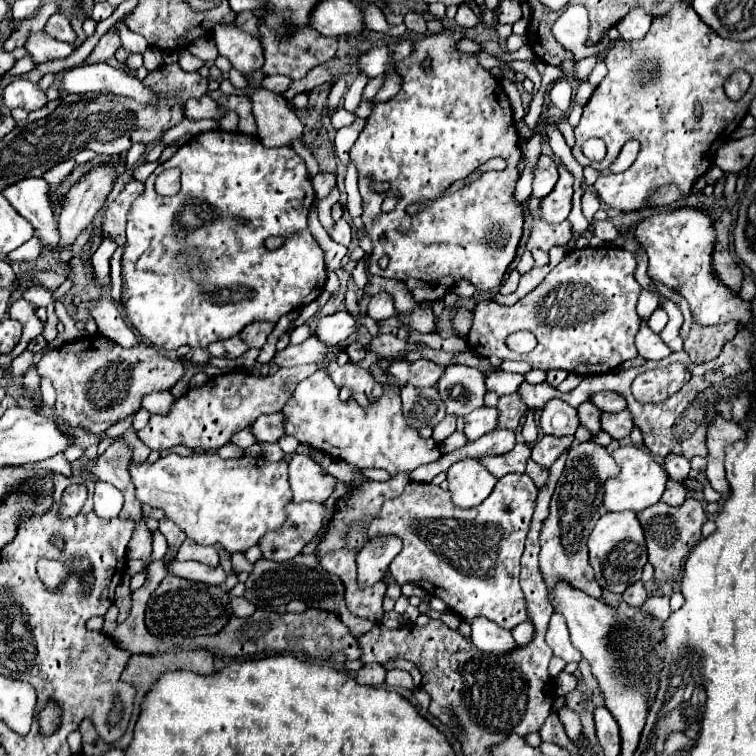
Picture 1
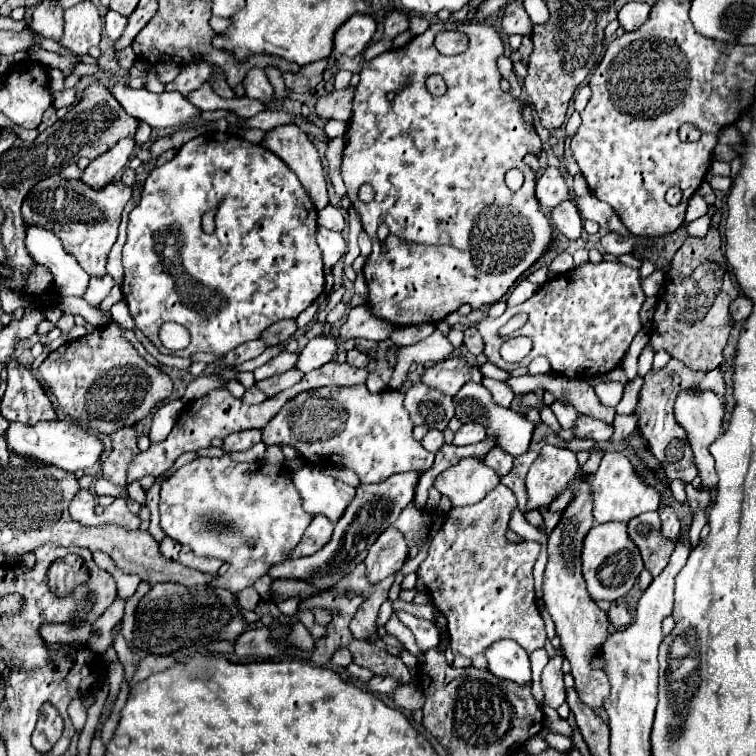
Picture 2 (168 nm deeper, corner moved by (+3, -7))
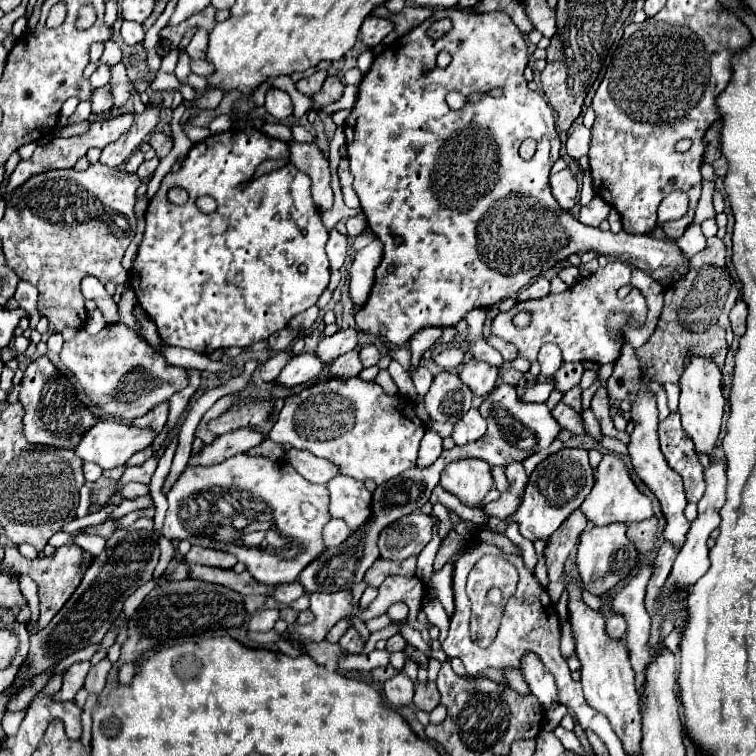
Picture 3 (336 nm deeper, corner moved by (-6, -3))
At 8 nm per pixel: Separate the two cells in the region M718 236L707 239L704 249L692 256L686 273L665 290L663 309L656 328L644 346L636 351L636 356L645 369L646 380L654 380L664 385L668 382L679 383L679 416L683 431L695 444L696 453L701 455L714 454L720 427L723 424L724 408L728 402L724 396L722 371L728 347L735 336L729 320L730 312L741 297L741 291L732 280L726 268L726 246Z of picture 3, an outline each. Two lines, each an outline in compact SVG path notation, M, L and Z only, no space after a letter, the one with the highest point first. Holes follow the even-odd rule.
M717 235L708 238L704 249L690 259L686 273L683 273L680 279L677 279L671 287L667 287L665 290L663 309L656 328L648 342L639 350L635 350L638 360L645 369L646 380L654 380L661 385L668 382L679 383L691 355L710 359L717 368L723 369L728 355L728 347L735 336L729 315L741 297L741 291L736 287L735 281L732 280L732 276L726 268L727 249L722 241Z
M691 355L689 364L684 368L679 380L679 416L683 431L694 442L696 453L701 455L711 457L714 450L718 450L716 441L723 424L724 408L728 406L722 390L721 369L717 368L710 359Z

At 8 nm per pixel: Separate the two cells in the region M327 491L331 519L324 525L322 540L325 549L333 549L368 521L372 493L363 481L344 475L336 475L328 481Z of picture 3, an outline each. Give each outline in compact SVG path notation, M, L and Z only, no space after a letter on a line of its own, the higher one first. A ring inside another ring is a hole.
M336 475L328 481L327 491L331 518L344 520L353 531L363 527L370 517L372 499L372 493L366 489L363 481Z
M331 518L322 530L322 540L325 549L338 548L338 546L342 544L342 541L350 537L351 532L353 532L353 530L346 525L344 520Z

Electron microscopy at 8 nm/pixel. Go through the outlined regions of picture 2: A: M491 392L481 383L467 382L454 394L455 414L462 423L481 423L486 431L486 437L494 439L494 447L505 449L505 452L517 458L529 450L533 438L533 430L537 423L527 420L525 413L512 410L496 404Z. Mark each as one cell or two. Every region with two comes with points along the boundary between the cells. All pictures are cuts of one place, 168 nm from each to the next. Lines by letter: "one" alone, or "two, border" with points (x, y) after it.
A: one

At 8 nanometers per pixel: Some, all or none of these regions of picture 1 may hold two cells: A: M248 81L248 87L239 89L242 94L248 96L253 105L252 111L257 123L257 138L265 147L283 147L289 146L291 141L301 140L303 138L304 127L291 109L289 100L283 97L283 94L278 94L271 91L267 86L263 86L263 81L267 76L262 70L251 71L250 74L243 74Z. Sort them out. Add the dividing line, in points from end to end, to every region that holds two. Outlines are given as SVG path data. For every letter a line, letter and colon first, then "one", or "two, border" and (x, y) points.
A: one

